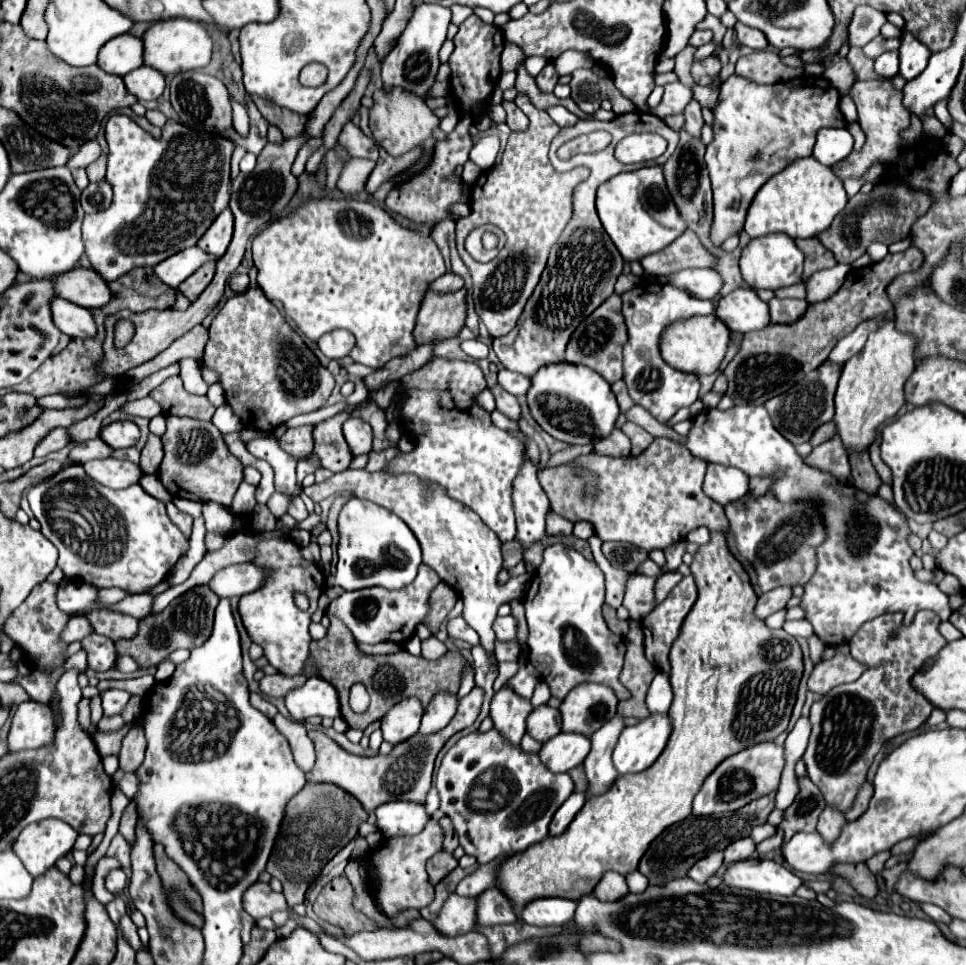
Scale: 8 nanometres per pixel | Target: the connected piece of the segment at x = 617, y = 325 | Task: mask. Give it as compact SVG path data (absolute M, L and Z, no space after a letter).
M611 294L583 324L577 326L577 330L571 334L571 340L565 350L565 360L571 364L583 364L591 370L599 372L609 384L623 378L623 364L621 364L621 350L627 342L627 328L621 314L621 298L617 294Z

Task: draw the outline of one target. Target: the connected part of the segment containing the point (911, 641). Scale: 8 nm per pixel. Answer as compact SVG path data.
M919 610L909 626L903 624L901 612L883 614L865 622L849 640L851 656L869 670L857 682L833 688L811 706L813 732L803 754L807 776L823 792L827 806L845 814L881 746L899 734L917 730L929 718L933 706L911 690L911 676L947 644L939 634L939 622L931 610Z

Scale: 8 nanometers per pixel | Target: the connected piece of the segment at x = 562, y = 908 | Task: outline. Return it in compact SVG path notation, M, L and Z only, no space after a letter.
M537 898L531 900L523 910L521 918L533 926L563 926L575 914L577 902L567 898Z

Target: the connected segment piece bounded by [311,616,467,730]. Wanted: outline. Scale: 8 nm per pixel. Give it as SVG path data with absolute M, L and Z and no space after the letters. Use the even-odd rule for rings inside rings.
M329 616L329 620L331 620L331 626L329 626L327 636L323 640L317 640L311 644L311 660L317 668L317 676L331 682L337 688L339 700L341 700L341 716L349 724L349 728L365 730L371 722L381 720L389 712L389 708L395 706L397 702L401 702L403 698L417 696L421 700L421 704L427 706L431 696L439 690L457 692L459 674L467 662L457 650L443 654L439 660L425 660L423 656L411 656L407 650L371 658L357 648L351 630L339 618ZM355 682L365 684L365 688L371 696L371 706L365 714L355 714L349 708L349 688Z

